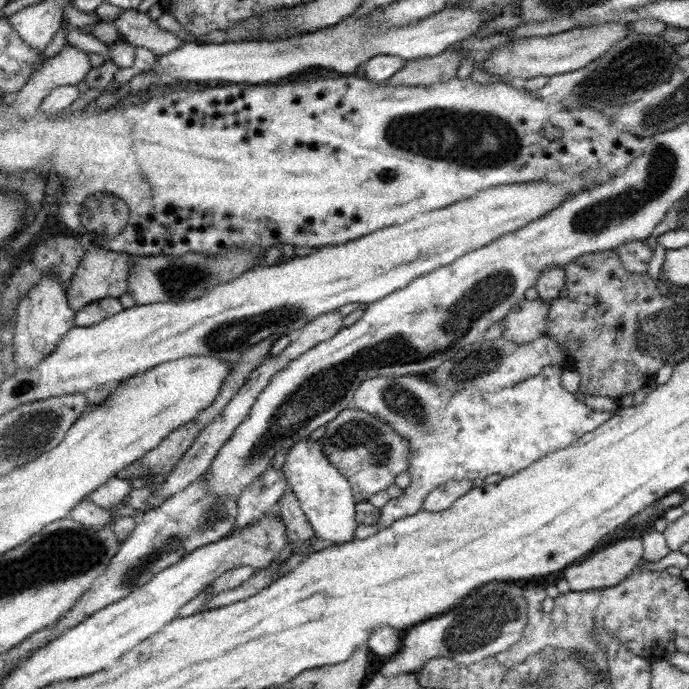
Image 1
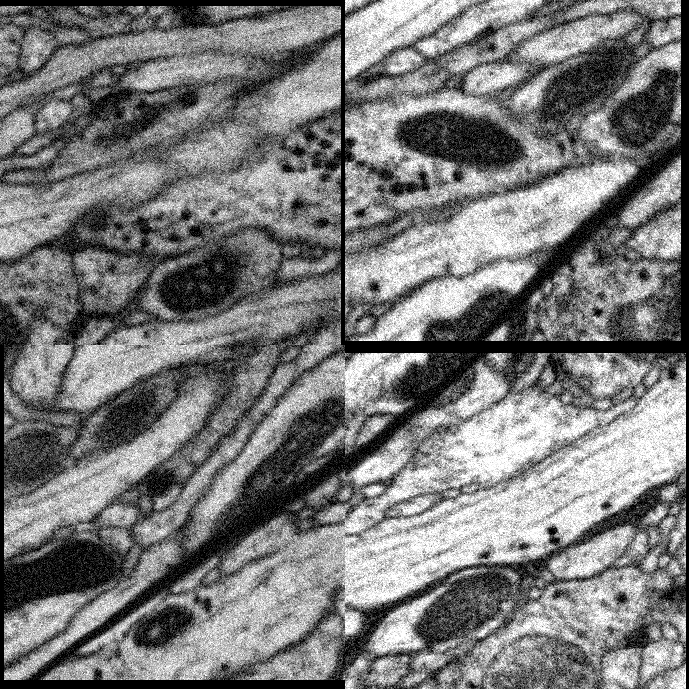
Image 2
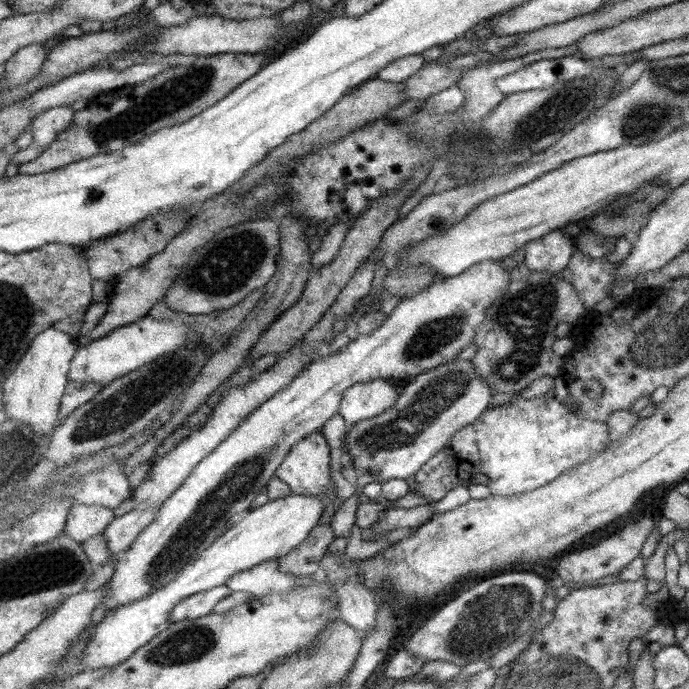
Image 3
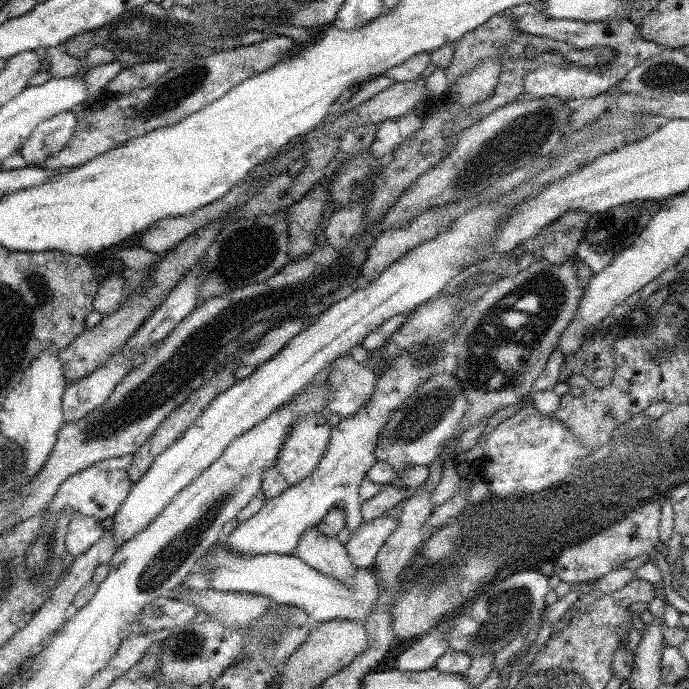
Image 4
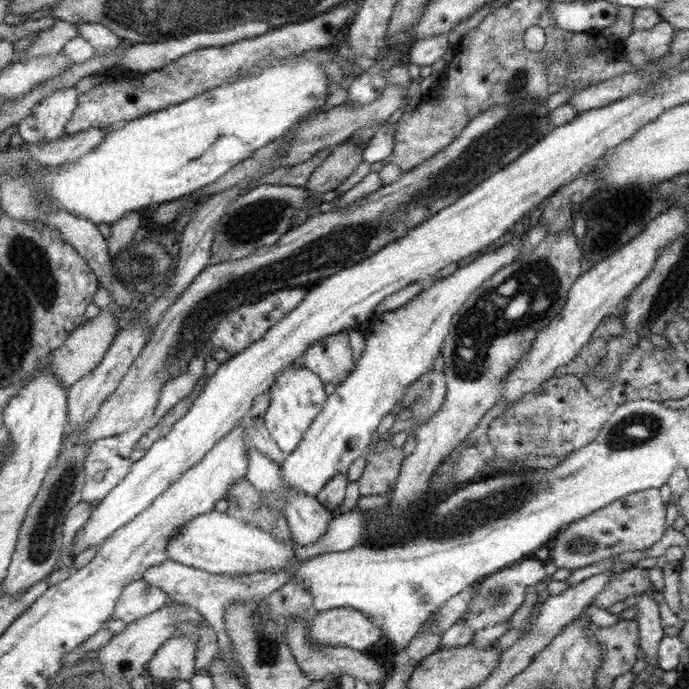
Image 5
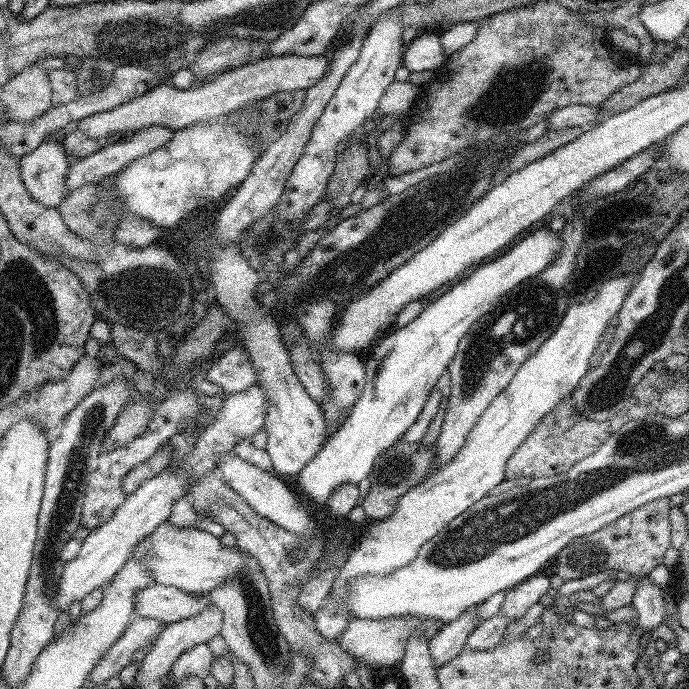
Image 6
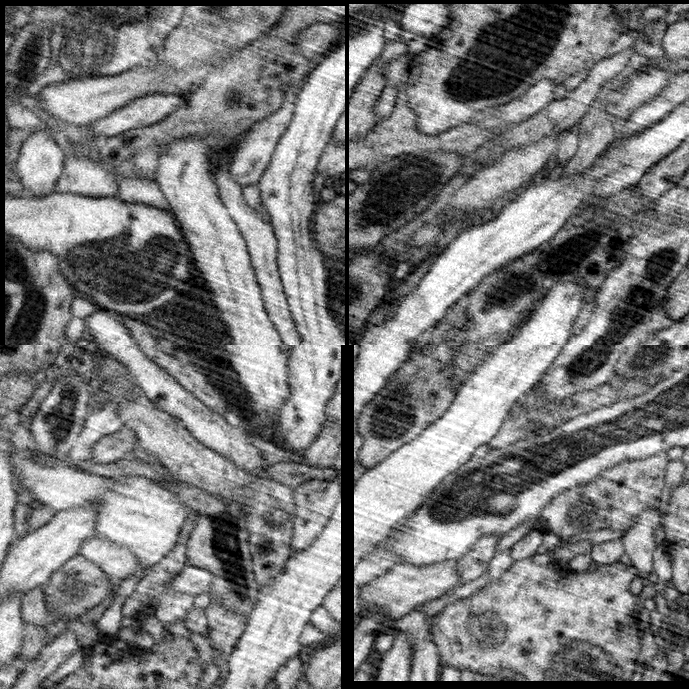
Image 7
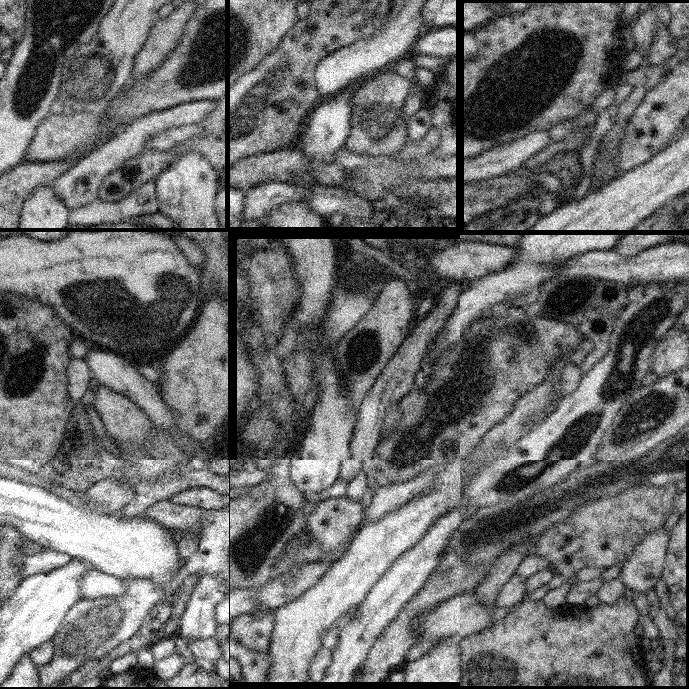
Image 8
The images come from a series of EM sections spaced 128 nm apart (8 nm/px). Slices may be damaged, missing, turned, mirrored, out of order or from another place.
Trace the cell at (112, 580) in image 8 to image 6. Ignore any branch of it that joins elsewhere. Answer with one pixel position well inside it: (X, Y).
(166, 604)

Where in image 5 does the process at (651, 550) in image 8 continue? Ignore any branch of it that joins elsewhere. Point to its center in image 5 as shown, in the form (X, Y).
(651, 631)

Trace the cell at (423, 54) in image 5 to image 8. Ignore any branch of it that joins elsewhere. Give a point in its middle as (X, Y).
(440, 42)

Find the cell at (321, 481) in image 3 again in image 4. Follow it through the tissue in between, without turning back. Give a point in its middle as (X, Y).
(309, 438)

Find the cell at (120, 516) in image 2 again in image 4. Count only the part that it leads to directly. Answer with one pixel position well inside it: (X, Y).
(84, 532)

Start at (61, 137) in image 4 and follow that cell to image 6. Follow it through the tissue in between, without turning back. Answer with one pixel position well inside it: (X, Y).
(45, 172)

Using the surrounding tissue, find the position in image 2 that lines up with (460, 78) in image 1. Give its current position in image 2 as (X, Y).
(463, 74)

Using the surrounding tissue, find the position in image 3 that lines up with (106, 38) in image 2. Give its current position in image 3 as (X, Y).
(105, 32)

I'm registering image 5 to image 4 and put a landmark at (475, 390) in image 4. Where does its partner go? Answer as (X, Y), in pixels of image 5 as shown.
(469, 372)

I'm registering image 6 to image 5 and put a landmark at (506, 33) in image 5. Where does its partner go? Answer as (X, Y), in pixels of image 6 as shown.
(500, 47)

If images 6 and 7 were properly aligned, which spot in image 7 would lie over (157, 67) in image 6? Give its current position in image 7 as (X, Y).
(148, 35)

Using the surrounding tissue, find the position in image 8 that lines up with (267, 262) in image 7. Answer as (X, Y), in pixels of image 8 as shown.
(283, 303)

